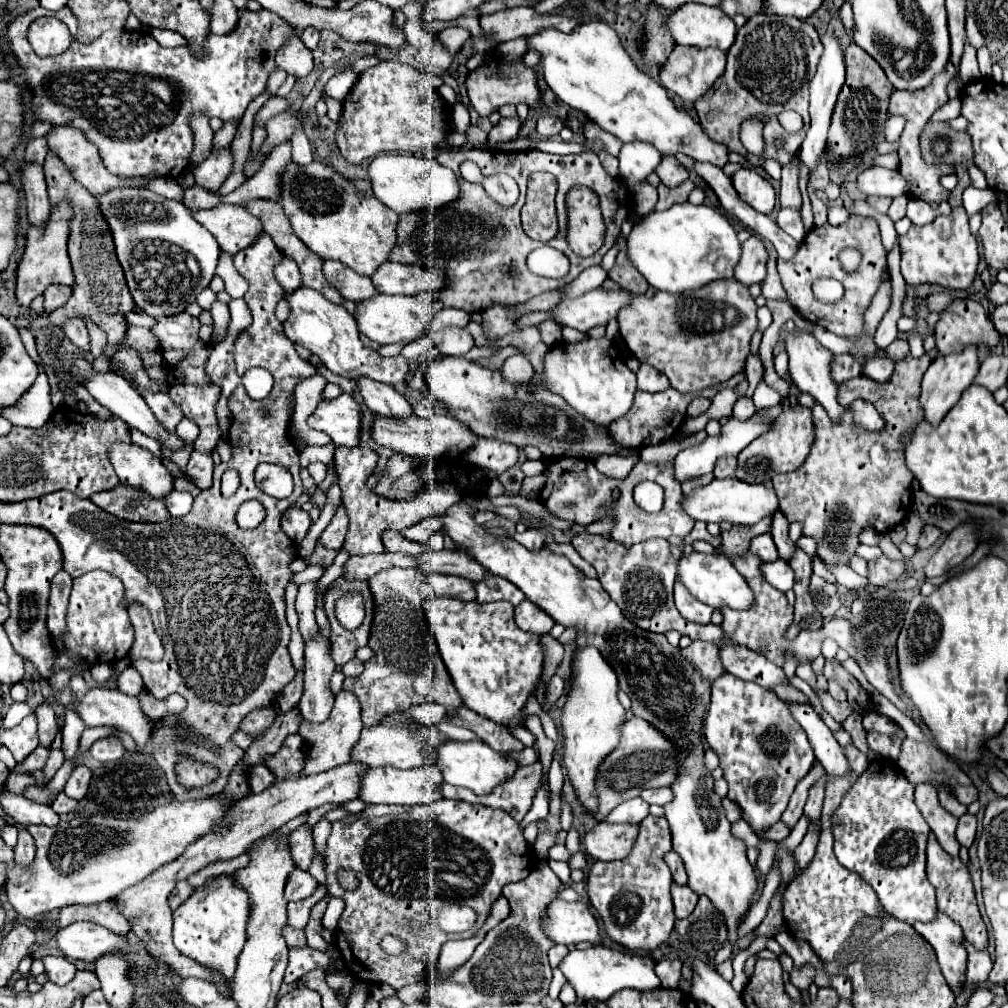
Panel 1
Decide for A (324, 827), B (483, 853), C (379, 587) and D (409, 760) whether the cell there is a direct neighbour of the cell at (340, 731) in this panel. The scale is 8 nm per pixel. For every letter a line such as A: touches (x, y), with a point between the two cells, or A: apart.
A: apart
B: apart
C: touches (358, 703)
D: touches (355, 744)

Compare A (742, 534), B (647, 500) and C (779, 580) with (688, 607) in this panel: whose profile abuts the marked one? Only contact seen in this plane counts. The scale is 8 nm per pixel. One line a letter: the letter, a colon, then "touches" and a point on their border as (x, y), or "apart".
A: apart
B: apart
C: apart

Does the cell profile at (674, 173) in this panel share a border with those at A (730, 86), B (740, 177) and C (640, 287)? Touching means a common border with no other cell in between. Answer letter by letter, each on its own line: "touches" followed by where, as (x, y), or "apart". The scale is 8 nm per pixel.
A: apart
B: apart
C: apart

